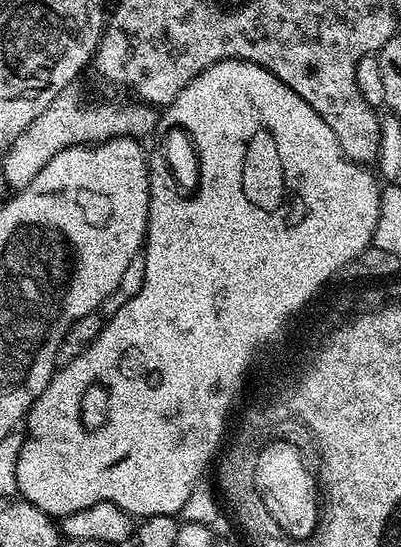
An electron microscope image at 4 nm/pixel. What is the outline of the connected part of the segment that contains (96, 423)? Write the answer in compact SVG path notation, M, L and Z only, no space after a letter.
M222 58L205 72L195 77L182 92L170 102L161 114L162 124L184 123L197 136L199 150L203 150L203 191L195 202L182 202L175 198L175 183L170 177L151 179L151 203L147 217L147 236L141 257L145 264L145 280L141 288L111 318L106 319L103 331L69 364L58 367L51 376L50 384L37 396L25 414L27 430L17 456L17 490L22 501L32 502L37 508L52 516L66 516L81 512L102 501L112 501L132 516L153 514L178 515L183 509L189 492L204 477L207 465L220 453L219 441L227 430L227 417L231 405L243 386L243 377L262 346L275 342L283 334L287 321L294 314L302 315L308 298L322 291L326 282L339 269L350 267L372 245L379 209L381 208L380 179L370 174L366 165L349 160L333 136L333 128L313 112L313 108L293 88L286 86L273 72L255 62L243 58Z

